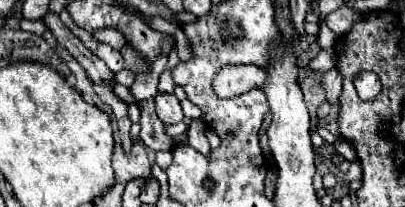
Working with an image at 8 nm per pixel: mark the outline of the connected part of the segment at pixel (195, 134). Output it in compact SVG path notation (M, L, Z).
M193 119L189 129L187 129L187 141L193 149L197 149L199 153L203 155L209 155L211 147L209 147L209 141L205 137L205 123L201 119Z

